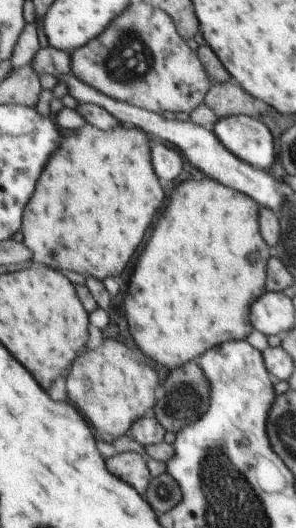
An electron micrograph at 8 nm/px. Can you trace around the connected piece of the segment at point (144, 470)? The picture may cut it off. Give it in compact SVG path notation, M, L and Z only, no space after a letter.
M139 453L115 455L107 459L107 469L111 473L117 473L117 477L121 477L125 483L133 485L133 489L137 489L141 495L145 495L149 483L152 483L153 477L147 467L147 457Z

